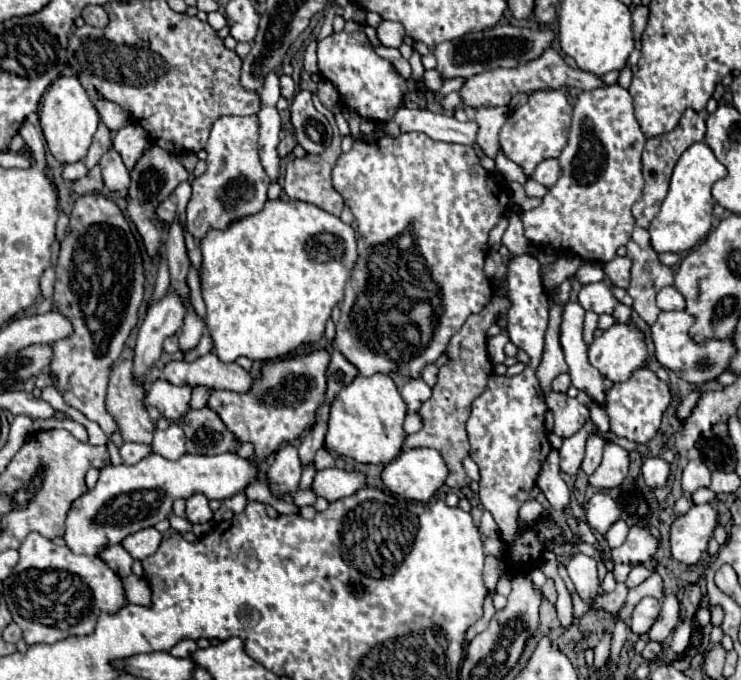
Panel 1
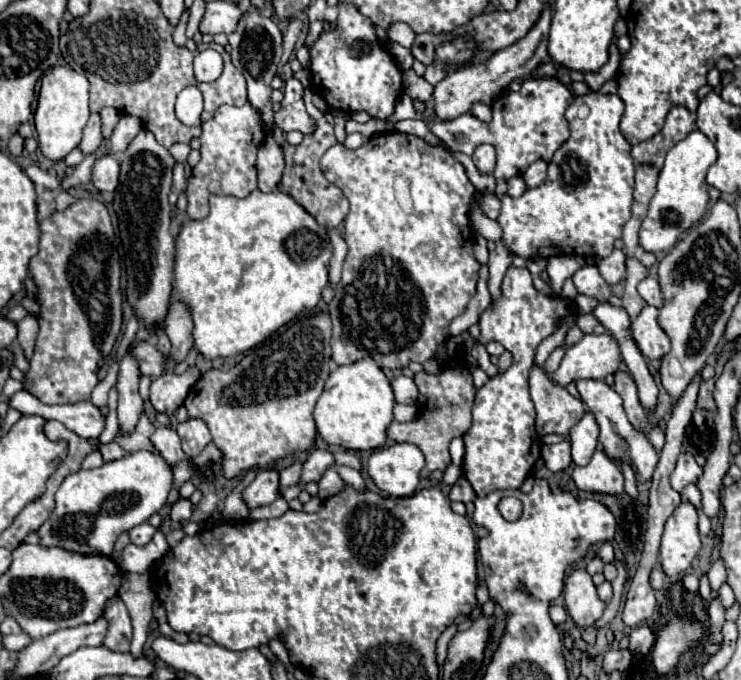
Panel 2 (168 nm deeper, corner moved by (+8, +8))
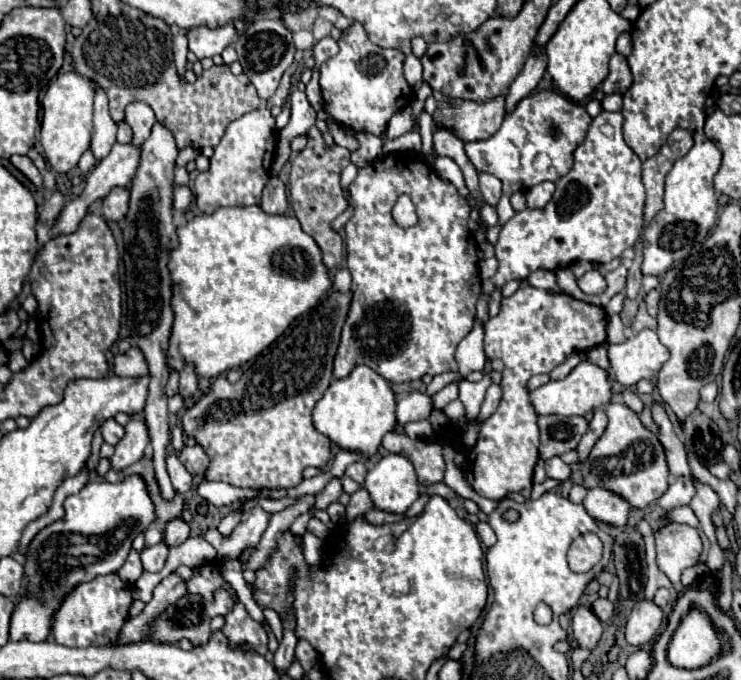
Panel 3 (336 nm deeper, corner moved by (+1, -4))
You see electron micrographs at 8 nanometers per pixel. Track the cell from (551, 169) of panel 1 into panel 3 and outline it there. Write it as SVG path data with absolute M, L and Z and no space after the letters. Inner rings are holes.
M540 182L526 190L526 206L528 208L544 208L554 194L554 184L552 182Z

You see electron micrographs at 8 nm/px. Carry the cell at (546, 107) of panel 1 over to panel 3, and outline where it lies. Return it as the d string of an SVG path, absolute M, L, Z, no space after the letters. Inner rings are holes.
M544 90L544 92L534 92L520 100L516 108L506 114L502 128L488 140L478 140L472 144L464 144L466 156L474 164L478 172L490 172L502 182L502 198L496 206L500 222L492 228L488 228L488 242L496 244L500 228L512 218L514 210L510 206L510 196L518 190L528 190L534 184L540 184L544 180L556 182L562 178L570 168L574 160L574 150L576 146L584 140L588 124L590 124L590 114L586 108L578 102L572 102L560 92L554 90ZM540 156L540 168L536 168ZM546 156L546 162L542 164L542 158Z

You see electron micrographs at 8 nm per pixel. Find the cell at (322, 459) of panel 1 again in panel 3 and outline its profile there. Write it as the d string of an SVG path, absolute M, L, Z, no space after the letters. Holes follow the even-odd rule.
M332 478L332 480L326 484L326 488L316 494L316 504L314 504L314 508L316 508L316 510L324 510L328 504L336 502L340 494L342 494L340 478Z

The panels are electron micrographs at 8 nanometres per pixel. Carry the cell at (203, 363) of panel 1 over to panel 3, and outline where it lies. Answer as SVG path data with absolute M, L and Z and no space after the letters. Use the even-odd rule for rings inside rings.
M132 346L124 356L114 356L114 372L116 376L126 376L126 378L140 378L148 376L148 362L144 360L144 354L140 348Z

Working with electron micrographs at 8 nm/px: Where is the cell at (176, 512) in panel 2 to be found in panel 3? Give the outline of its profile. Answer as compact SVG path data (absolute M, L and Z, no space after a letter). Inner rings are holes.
M176 518L176 520L170 520L164 528L164 542L168 546L178 546L182 544L186 538L190 536L190 526L182 520L182 518Z

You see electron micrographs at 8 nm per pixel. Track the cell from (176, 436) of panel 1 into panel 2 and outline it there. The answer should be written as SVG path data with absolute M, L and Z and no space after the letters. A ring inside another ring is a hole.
M169 426L157 428L153 432L151 440L153 440L155 450L165 458L165 462L169 466L177 466L181 460L187 458L185 452L181 450L181 440L179 440L179 436L177 436L177 432L173 428L169 428Z

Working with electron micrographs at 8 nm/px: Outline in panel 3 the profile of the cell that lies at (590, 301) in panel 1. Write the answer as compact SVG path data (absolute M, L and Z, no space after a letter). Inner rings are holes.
M590 270L578 278L578 286L584 294L602 294L606 290L606 280L598 270Z

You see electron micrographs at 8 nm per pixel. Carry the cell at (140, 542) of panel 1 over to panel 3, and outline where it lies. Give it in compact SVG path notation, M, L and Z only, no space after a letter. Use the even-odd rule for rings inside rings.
M160 542L156 546L148 546L140 552L140 558L142 558L142 564L144 564L146 572L162 570L162 566L166 562L166 556L168 556L168 546L164 542Z

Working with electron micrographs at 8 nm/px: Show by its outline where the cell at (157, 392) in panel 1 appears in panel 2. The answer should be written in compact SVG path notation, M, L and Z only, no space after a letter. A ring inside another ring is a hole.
M191 366L185 374L177 376L173 372L165 372L151 382L151 404L157 412L173 414L189 394L189 388L197 382L199 370Z

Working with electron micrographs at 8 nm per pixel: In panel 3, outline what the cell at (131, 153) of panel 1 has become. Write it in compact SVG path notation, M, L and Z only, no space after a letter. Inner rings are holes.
M134 102L134 104L126 106L126 118L124 118L124 122L134 132L132 134L132 144L142 146L142 142L150 136L156 118L154 118L154 112L152 112L150 106L146 106L142 102Z

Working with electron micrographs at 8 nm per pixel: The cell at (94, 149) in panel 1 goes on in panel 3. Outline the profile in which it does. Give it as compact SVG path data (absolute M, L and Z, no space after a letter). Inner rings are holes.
M96 86L96 96L94 96L94 136L92 136L92 142L90 142L90 150L96 156L96 160L102 160L110 152L114 142L116 142L116 122L110 118L106 94Z

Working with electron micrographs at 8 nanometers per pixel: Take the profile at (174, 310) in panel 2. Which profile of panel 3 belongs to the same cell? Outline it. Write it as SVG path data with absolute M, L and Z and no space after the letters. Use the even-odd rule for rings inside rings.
M184 364L180 372L180 394L188 398L196 392L196 386L198 386L198 376L196 372L192 372L192 364Z

